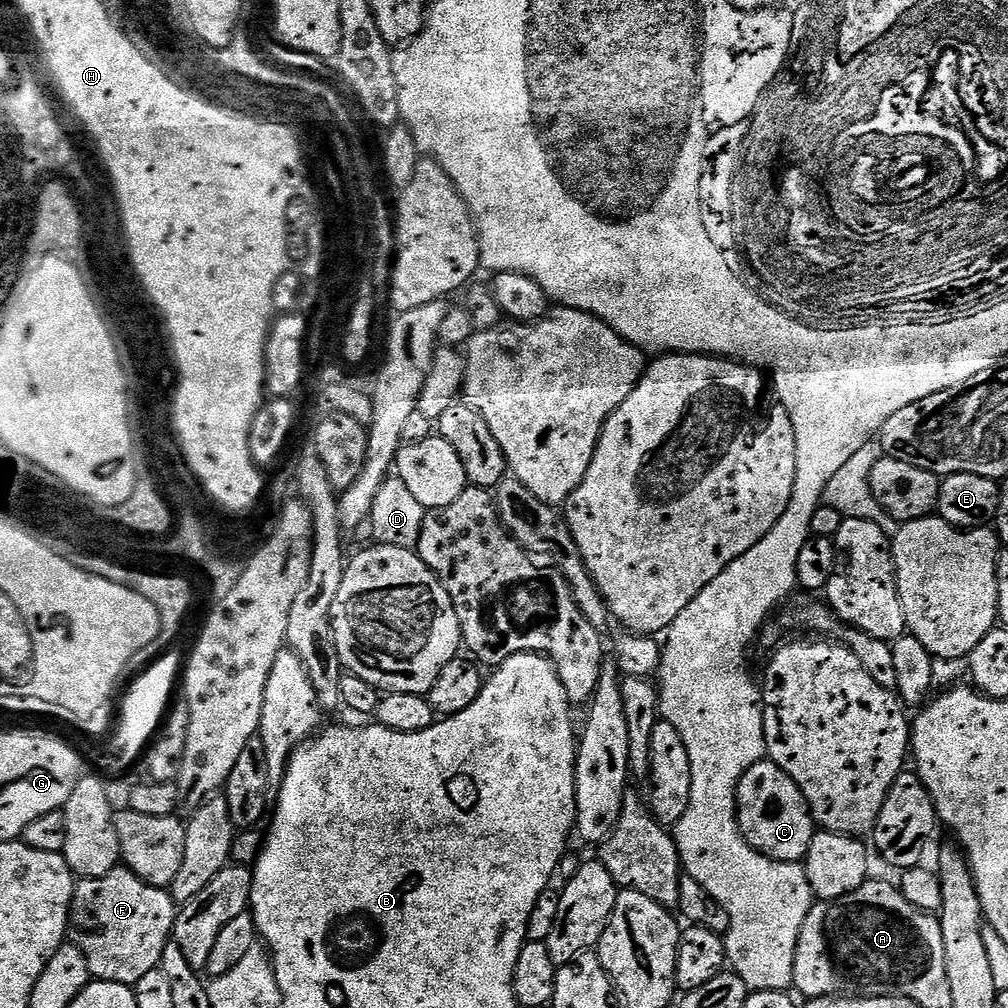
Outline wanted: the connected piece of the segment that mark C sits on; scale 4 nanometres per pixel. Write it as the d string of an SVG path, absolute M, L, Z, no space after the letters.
M760 760L742 774L736 787L736 818L745 842L763 856L794 864L808 855L814 835L812 812L800 787L771 760Z

